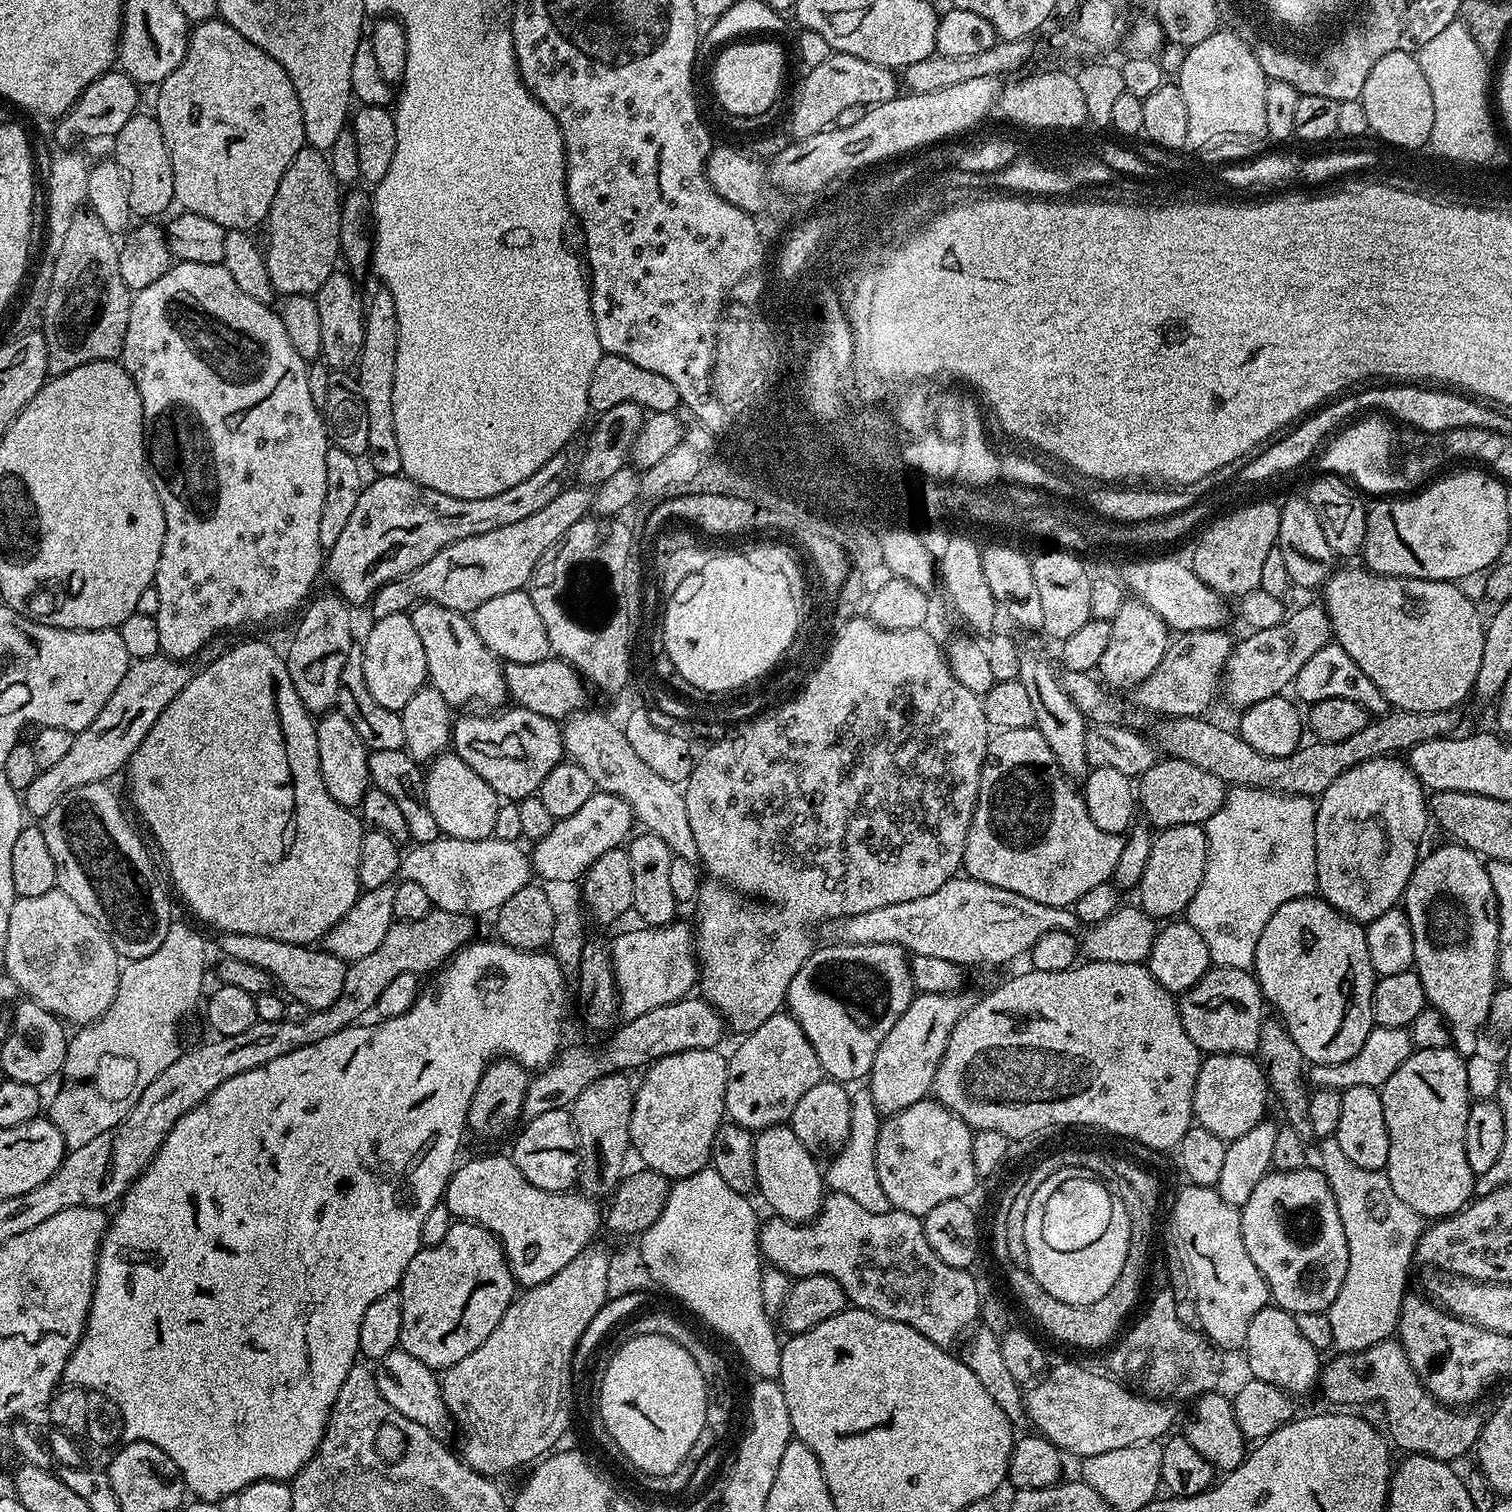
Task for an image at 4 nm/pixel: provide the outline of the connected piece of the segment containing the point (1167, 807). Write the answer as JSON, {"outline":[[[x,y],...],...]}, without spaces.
{"outline":[[[1160,758],[1138,778],[1138,808],[1144,811],[1143,819],[1160,830],[1184,823],[1202,826],[1222,806],[1225,791],[1225,782],[1218,774],[1194,766],[1194,762]]]}

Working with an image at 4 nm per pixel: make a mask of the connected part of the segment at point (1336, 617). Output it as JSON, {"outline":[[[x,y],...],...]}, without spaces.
{"outline":[[[1359,567],[1333,571],[1322,584],[1322,607],[1332,624],[1335,643],[1358,662],[1358,670],[1382,690],[1393,709],[1415,712],[1459,709],[1459,704],[1473,695],[1478,666],[1482,666],[1486,620],[1483,615],[1480,617],[1475,602],[1460,589],[1463,587],[1447,580],[1380,576],[1367,567]]]}

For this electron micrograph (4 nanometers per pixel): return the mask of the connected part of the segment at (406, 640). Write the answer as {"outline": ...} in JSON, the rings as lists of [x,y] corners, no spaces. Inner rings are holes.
{"outline":[[[408,612],[386,614],[386,618],[376,620],[369,630],[368,637],[362,640],[366,670],[366,686],[374,699],[386,706],[386,710],[399,712],[418,694],[418,690],[429,683],[428,667],[426,666],[426,650],[422,648],[421,639],[414,630],[414,623]]]}

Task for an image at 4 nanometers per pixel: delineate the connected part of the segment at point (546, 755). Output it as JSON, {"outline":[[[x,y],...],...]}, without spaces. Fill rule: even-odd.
{"outline":[[[511,707],[488,714],[492,716],[464,716],[461,720],[459,717],[452,726],[451,747],[478,778],[490,782],[497,796],[519,802],[539,793],[546,776],[565,759],[566,753],[557,721],[534,714],[534,710]]]}

